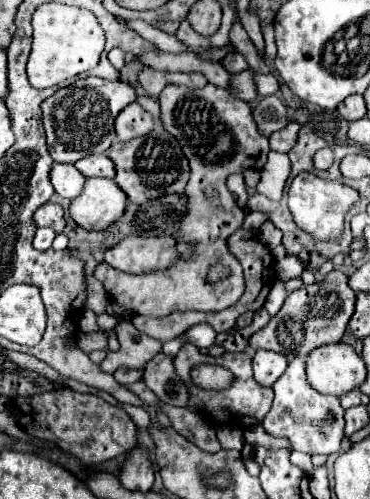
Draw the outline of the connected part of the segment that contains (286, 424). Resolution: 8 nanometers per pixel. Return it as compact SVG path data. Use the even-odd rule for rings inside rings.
M293 358L285 370L285 374L273 384L273 406L261 422L263 428L271 436L285 436L291 440L293 450L307 454L331 454L337 452L343 440L343 414L345 410L339 404L339 398L323 396L311 388L305 376L303 358Z

